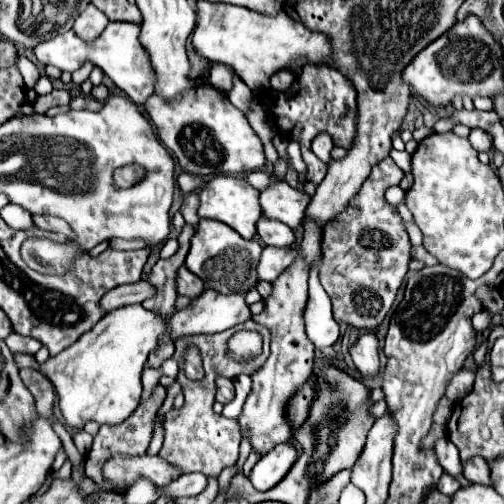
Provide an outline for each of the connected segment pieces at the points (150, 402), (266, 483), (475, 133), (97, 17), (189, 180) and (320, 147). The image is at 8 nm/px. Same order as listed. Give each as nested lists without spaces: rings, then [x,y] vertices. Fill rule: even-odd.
[[[157,384],[157,388],[151,392],[151,396],[149,396],[149,398],[137,408],[137,412],[133,412],[125,422],[121,422],[121,424],[117,424],[117,426],[101,426],[101,430],[99,430],[99,434],[95,436],[93,446],[91,446],[89,454],[87,454],[85,474],[97,482],[102,490],[123,493],[124,490],[122,488],[116,488],[103,477],[103,460],[109,460],[111,456],[117,456],[117,454],[125,454],[125,456],[141,456],[141,454],[145,454],[145,450],[147,450],[149,442],[151,442],[151,432],[153,432],[153,424],[155,424],[157,410],[161,408],[165,396],[167,396],[167,388],[161,386],[161,384]]]
[[[277,444],[277,448],[259,458],[259,462],[253,466],[249,480],[257,490],[269,490],[283,480],[283,476],[291,470],[295,460],[297,448],[293,444]]]
[[[479,128],[471,130],[469,142],[471,142],[471,146],[473,146],[477,152],[487,152],[487,154],[489,154],[491,148],[493,148],[493,138],[491,138],[491,134],[485,132],[485,130],[479,130]]]
[[[89,4],[79,16],[77,16],[77,20],[75,20],[75,24],[73,24],[73,30],[77,32],[77,36],[81,38],[81,40],[87,40],[87,42],[91,42],[91,40],[95,40],[101,32],[103,32],[103,28],[109,24],[109,18],[99,10],[99,8],[95,8],[93,4]]]
[[[181,174],[179,176],[179,186],[181,186],[181,190],[185,192],[185,194],[189,194],[189,192],[195,192],[195,190],[199,190],[199,188],[205,188],[205,180],[203,178],[199,178],[199,176],[193,176],[193,174]]]
[[[327,133],[317,135],[311,144],[311,149],[315,155],[324,163],[331,161],[330,152],[334,148],[332,137]]]

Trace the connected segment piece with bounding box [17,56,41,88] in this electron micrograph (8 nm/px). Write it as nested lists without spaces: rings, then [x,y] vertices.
[[[19,56],[19,62],[17,62],[17,68],[19,68],[19,72],[25,76],[25,84],[27,84],[27,88],[35,88],[35,84],[37,84],[37,80],[39,80],[39,68],[31,62],[31,60],[27,60],[25,56]]]

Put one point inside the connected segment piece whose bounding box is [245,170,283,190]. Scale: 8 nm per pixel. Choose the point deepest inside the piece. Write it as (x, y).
(258, 179)

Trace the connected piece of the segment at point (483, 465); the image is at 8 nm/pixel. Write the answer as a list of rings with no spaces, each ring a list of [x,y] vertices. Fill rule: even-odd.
[[[479,456],[463,462],[463,476],[473,482],[473,484],[483,484],[483,486],[491,486],[491,476],[489,476],[489,464],[485,460],[481,460]]]

